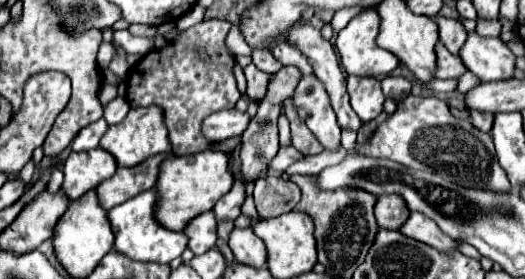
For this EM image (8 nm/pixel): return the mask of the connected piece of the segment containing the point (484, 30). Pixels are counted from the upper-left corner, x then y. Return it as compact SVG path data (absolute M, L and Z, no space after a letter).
M478 20L476 32L478 32L478 36L488 36L488 38L492 36L492 38L500 38L502 24L500 24L500 22L486 22L486 20Z

